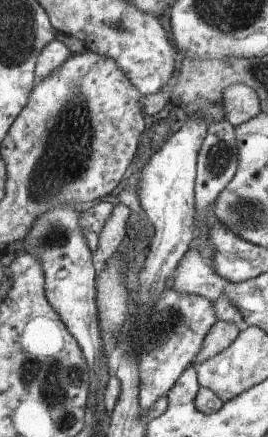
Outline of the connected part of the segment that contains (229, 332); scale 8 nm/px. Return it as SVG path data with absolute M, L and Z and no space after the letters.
M218 320L209 334L205 337L205 342L202 344L201 350L193 365L198 369L205 361L211 360L219 353L222 353L226 348L229 348L239 336L241 329L236 324Z

